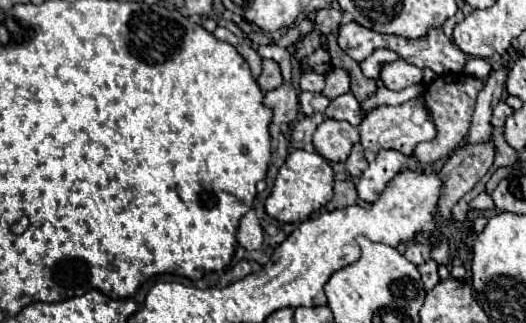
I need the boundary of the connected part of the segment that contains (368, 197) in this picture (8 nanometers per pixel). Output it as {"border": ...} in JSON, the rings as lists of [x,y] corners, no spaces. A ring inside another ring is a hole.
{"border":[[[379,151],[375,161],[369,163],[369,169],[357,181],[357,195],[359,199],[373,203],[379,193],[387,187],[395,173],[405,169],[407,157],[399,155],[397,151]]]}

